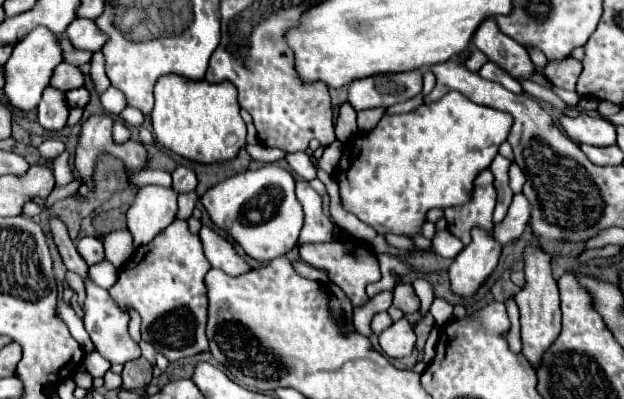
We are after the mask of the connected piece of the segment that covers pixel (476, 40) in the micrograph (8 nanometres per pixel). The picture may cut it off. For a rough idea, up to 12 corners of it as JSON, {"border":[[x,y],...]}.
{"border":[[491,16],[473,44],[513,78],[535,70],[525,48],[507,34],[501,38]]}

